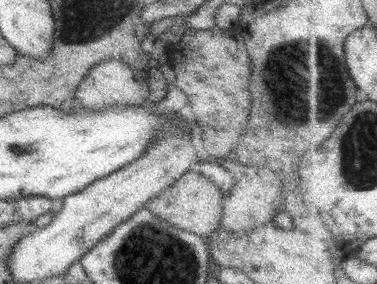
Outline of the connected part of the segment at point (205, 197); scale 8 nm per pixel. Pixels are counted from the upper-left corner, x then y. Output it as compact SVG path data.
M188 170L178 177L172 185L148 200L146 207L152 215L166 221L168 225L189 231L205 239L219 226L222 215L223 192L214 186L208 179L202 178L199 173Z

